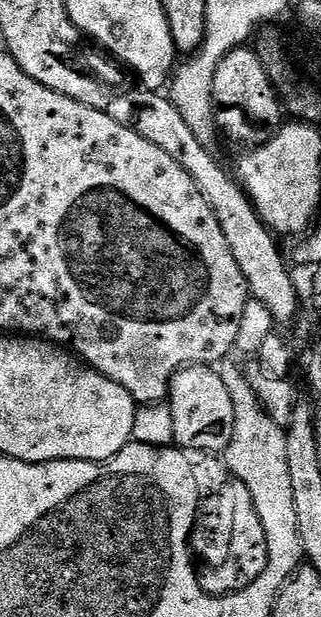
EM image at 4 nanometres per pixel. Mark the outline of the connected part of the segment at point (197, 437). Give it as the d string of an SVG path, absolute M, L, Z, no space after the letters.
M211 365L182 368L170 380L168 405L172 414L174 442L187 453L222 454L233 438L234 404Z

